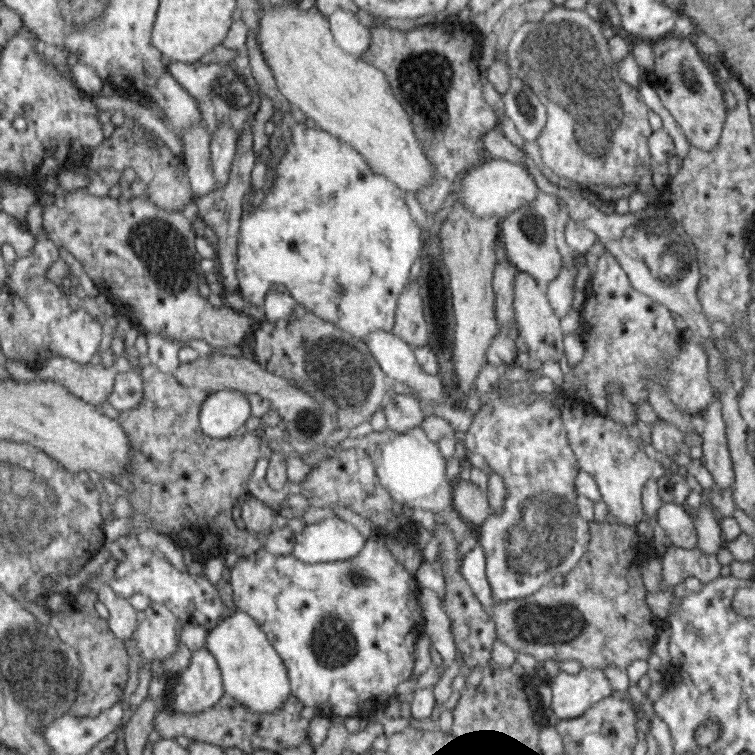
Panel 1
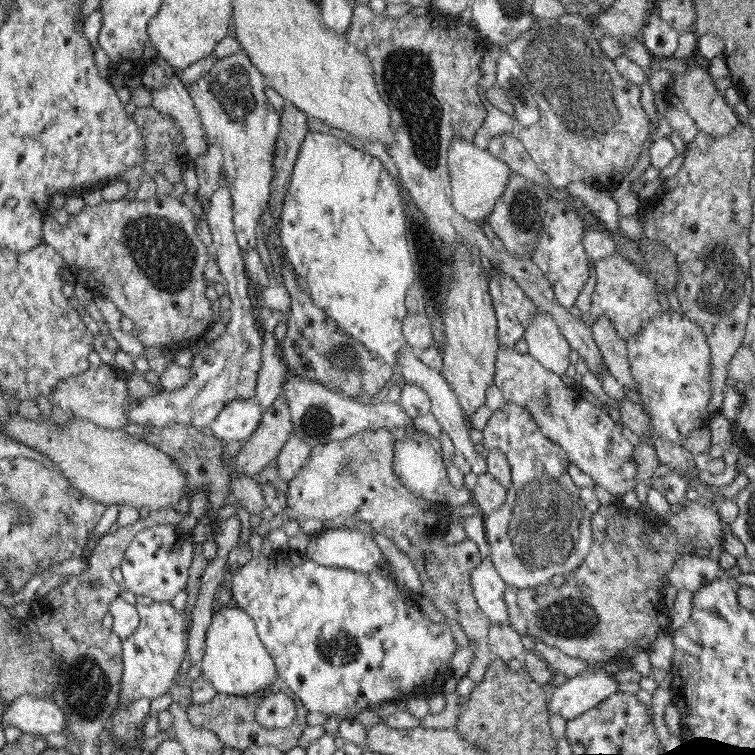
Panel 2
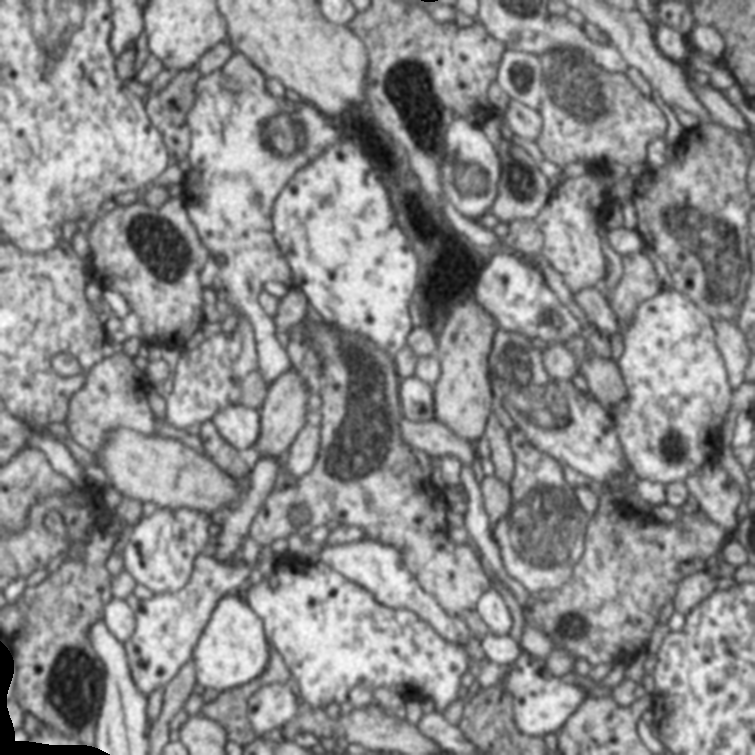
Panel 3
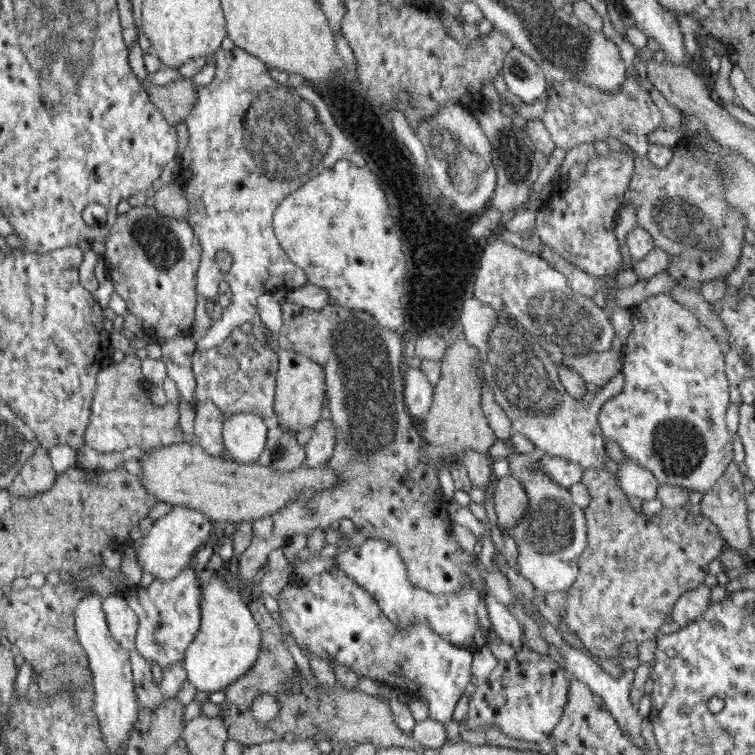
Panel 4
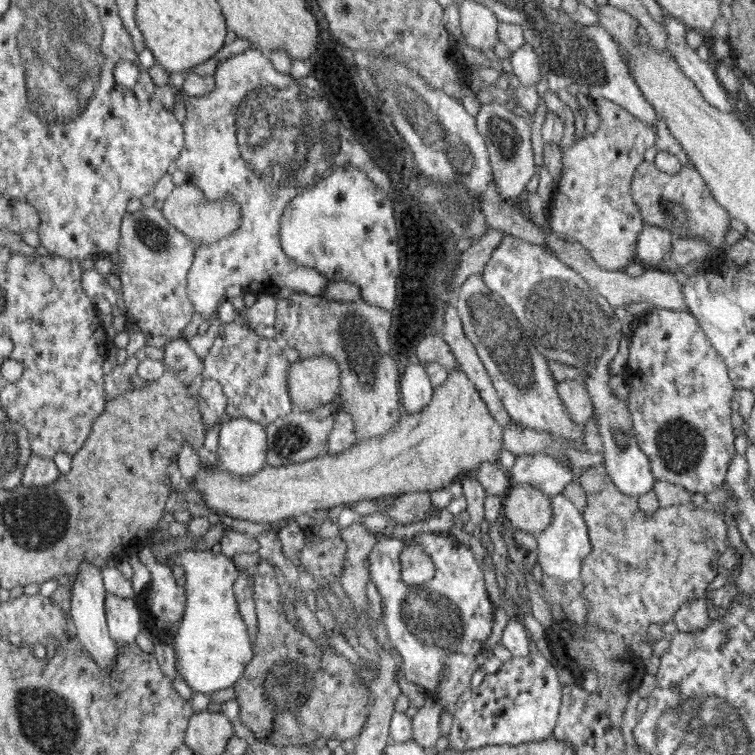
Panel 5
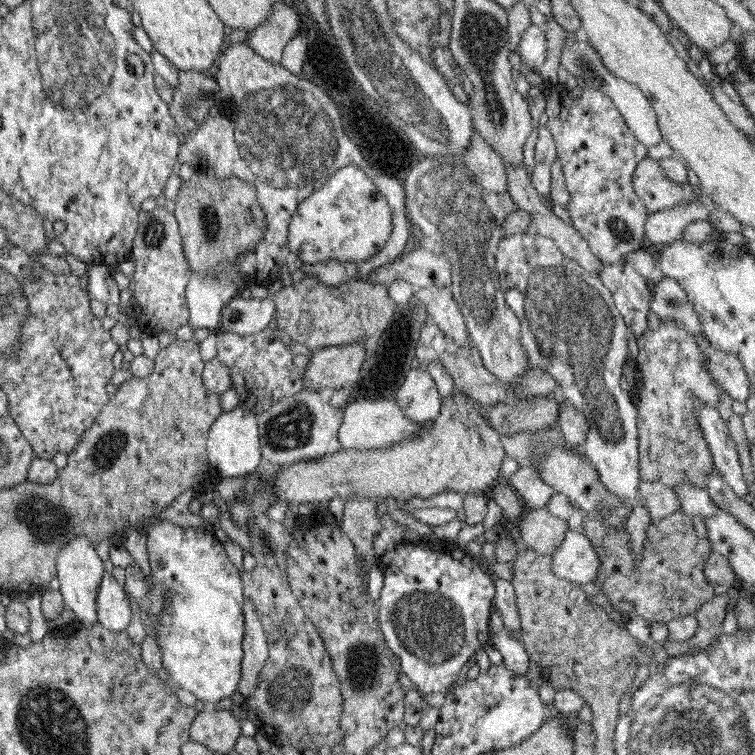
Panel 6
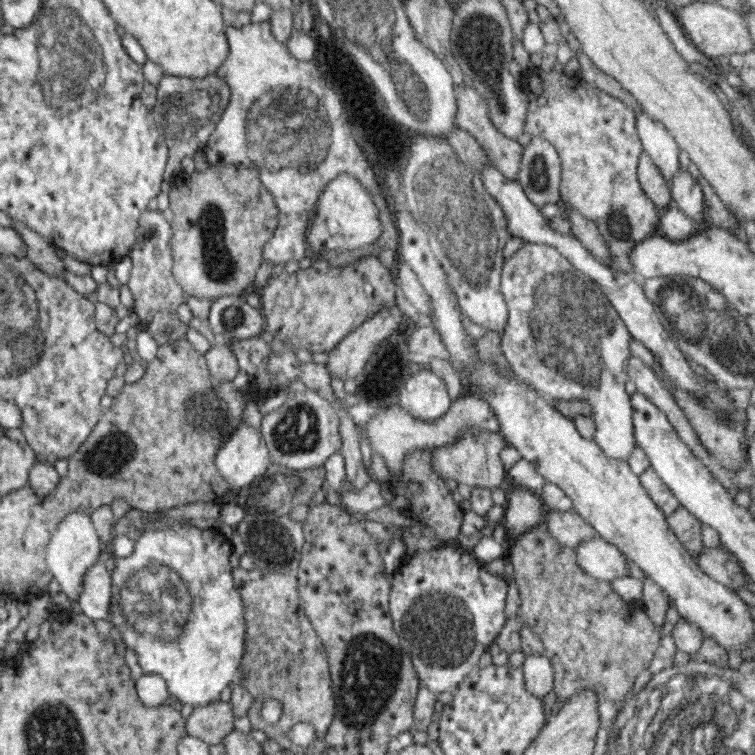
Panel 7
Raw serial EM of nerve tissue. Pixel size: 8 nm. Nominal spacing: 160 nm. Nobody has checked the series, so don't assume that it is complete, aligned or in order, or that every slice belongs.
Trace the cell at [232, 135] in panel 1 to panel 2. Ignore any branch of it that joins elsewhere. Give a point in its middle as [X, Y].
[227, 370]

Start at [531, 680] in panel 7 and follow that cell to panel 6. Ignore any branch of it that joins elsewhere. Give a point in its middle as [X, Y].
[515, 660]

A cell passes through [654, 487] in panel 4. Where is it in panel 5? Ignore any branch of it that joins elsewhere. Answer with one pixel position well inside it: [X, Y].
[574, 325]

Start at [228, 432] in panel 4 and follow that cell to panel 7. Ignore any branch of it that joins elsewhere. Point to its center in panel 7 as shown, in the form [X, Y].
[244, 457]

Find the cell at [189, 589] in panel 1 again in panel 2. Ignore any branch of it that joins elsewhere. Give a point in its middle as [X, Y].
[156, 565]

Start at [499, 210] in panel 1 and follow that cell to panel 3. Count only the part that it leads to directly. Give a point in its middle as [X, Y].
[470, 174]

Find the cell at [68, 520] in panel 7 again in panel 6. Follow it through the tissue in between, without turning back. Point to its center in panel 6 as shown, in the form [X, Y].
[80, 572]

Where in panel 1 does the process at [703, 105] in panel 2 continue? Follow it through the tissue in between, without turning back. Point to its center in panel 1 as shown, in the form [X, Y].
[685, 82]

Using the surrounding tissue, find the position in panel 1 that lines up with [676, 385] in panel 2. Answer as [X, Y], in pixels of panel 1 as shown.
[684, 383]

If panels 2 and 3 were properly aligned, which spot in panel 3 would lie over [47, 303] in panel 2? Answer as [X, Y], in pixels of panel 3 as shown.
[54, 297]

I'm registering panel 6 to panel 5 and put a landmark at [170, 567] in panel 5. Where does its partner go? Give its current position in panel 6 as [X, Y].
[169, 563]

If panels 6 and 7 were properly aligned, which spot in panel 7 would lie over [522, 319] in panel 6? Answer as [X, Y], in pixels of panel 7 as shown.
[525, 324]

